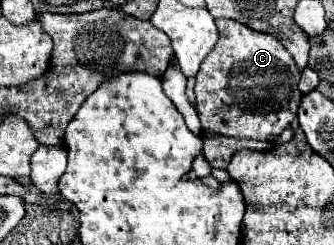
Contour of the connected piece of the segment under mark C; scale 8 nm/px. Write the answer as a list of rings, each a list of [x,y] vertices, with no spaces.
[[[220,18],[216,20],[220,40],[214,46],[214,50],[202,60],[200,70],[196,74],[196,112],[202,124],[204,132],[222,134],[230,138],[254,138],[254,140],[276,140],[296,118],[298,104],[302,98],[302,92],[298,90],[300,70],[288,50],[280,44],[278,38],[256,32],[236,20]]]

